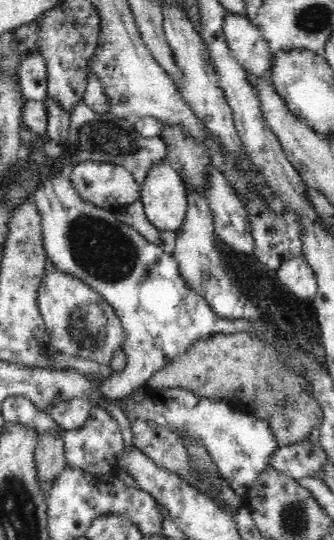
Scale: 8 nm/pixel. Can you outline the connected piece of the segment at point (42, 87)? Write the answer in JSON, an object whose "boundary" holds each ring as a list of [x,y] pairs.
{"boundary":[[[32,51],[20,60],[19,83],[28,100],[43,102],[48,97],[47,66],[40,51]]]}

